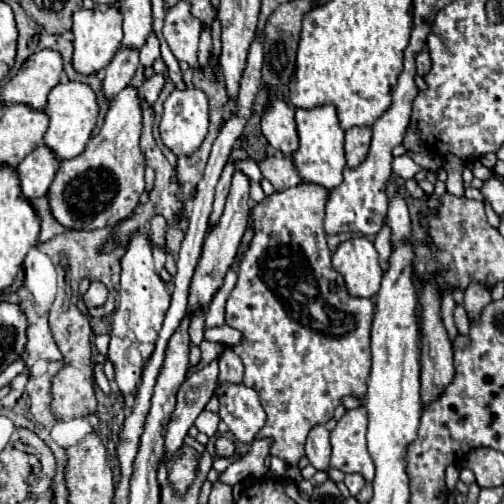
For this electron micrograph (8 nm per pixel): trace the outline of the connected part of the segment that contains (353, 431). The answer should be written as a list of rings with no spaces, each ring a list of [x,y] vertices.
[[[365,408],[349,410],[331,432],[331,466],[345,474],[361,474],[367,482],[373,480],[375,466],[367,452],[367,418]]]

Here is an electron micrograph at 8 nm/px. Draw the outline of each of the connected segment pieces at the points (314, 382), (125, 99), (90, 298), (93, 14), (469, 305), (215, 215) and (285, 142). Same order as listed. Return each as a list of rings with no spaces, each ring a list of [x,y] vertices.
[[[301,184],[257,202],[251,208],[255,234],[249,248],[239,254],[237,284],[227,300],[225,322],[243,334],[241,342],[231,348],[245,366],[243,384],[259,394],[267,412],[267,424],[257,438],[273,438],[271,456],[279,456],[287,464],[301,460],[307,432],[317,424],[327,424],[343,396],[365,396],[371,370],[371,300],[347,296],[343,278],[331,268],[323,230],[325,202],[327,188],[315,184]]]
[[[127,86],[111,102],[99,134],[91,136],[85,152],[81,156],[77,156],[75,160],[65,160],[63,164],[59,164],[55,180],[47,192],[47,198],[49,198],[49,210],[61,226],[65,226],[67,230],[97,230],[97,228],[113,226],[113,224],[125,220],[135,210],[135,206],[139,204],[139,198],[145,190],[145,180],[143,180],[145,156],[139,148],[139,134],[141,134],[141,126],[143,126],[141,120],[143,120],[143,112],[141,112],[139,90]]]
[[[95,280],[95,282],[91,282],[89,290],[83,294],[83,300],[85,300],[87,308],[101,308],[105,304],[107,296],[109,296],[107,286],[103,282],[97,282]]]
[[[97,6],[95,10],[79,10],[73,14],[73,68],[79,74],[95,74],[101,68],[105,68],[115,52],[119,50],[119,44],[123,40],[123,30],[121,30],[123,16],[119,16],[119,8],[115,6]]]
[[[469,284],[469,288],[465,290],[465,302],[463,302],[463,306],[465,306],[465,312],[467,312],[467,316],[469,316],[471,322],[475,322],[481,316],[483,308],[489,302],[491,302],[491,294],[489,294],[487,288],[483,288],[481,284]]]
[[[227,164],[223,168],[223,174],[221,174],[217,190],[215,190],[215,202],[213,202],[213,210],[211,210],[211,216],[209,216],[209,230],[219,222],[221,214],[223,214],[225,198],[227,198],[227,192],[229,192],[229,184],[231,184],[231,164]]]
[[[271,100],[261,114],[261,128],[269,144],[291,156],[299,148],[299,134],[295,124],[295,110],[283,100]]]

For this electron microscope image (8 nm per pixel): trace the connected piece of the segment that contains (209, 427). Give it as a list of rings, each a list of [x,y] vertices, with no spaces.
[[[203,410],[197,420],[195,420],[195,426],[199,432],[207,434],[209,438],[213,438],[217,434],[217,424],[219,424],[219,414],[217,412],[209,412],[209,410]]]

